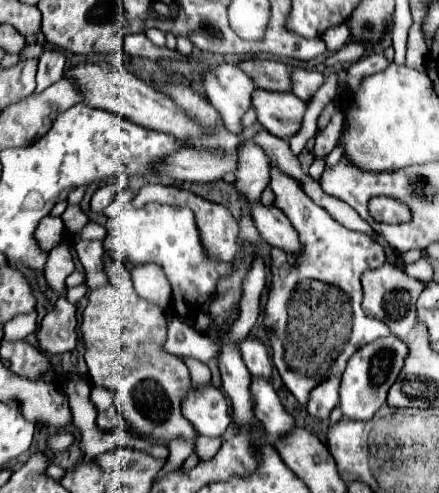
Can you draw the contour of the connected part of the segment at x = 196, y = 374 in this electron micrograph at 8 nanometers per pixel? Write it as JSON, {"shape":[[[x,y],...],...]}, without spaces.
{"shape":[[[183,357],[183,363],[189,367],[189,373],[191,373],[191,381],[193,383],[207,383],[211,379],[211,373],[209,373],[209,367],[193,357]]]}

